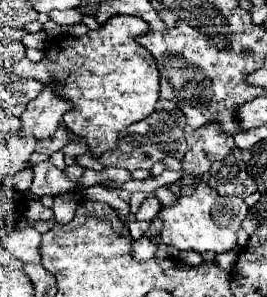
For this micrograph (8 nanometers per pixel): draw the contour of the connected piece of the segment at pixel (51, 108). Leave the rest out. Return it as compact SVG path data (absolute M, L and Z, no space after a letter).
M44 85L44 91L38 99L30 101L26 105L26 111L20 115L22 127L20 135L34 137L34 139L48 139L54 135L54 131L60 127L60 119L66 111L70 111L70 103L58 97L58 93Z

